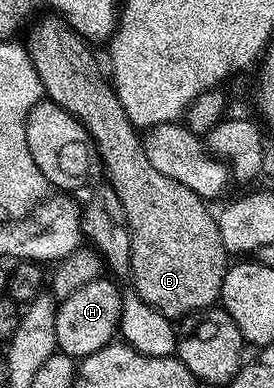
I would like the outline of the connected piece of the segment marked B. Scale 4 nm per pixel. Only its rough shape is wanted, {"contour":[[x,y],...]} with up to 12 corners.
{"contour":[[30,33],[126,211],[133,292],[171,319],[222,296],[215,214],[152,167],[86,38]]}

